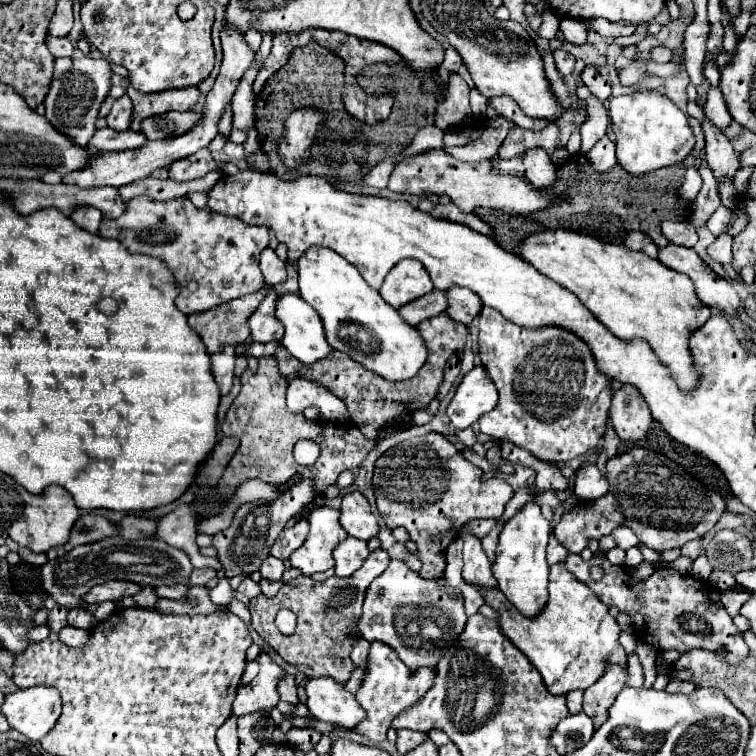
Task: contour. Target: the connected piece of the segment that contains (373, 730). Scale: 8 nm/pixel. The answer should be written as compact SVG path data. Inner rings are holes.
M372 642L370 662L368 662L368 670L366 670L366 680L360 686L360 690L356 692L356 700L366 710L366 718L358 724L356 734L362 734L362 736L370 738L372 742L384 742L392 720L400 712L420 700L432 688L432 684L434 684L434 670L432 668L410 670L396 656L396 652L390 646L382 644L382 642Z

